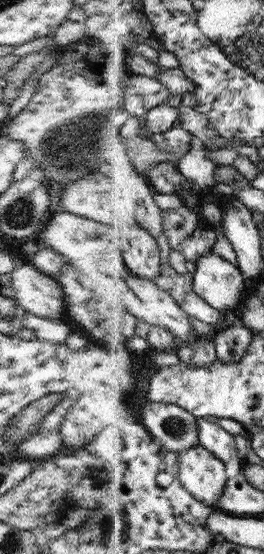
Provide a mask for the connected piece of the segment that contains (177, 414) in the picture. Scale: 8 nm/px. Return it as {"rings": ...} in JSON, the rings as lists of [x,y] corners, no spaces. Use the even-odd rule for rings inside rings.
{"rings":[[[146,401],[140,419],[170,451],[183,452],[201,445],[200,418],[174,403]]]}

